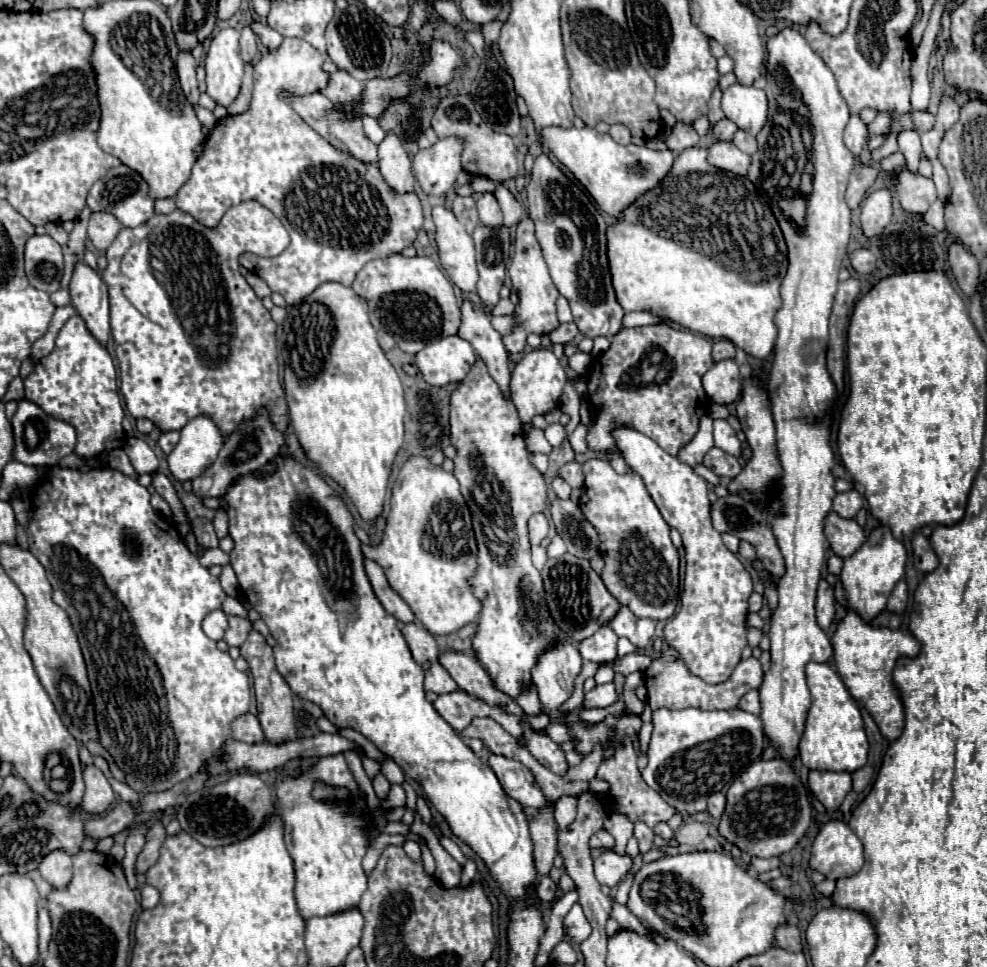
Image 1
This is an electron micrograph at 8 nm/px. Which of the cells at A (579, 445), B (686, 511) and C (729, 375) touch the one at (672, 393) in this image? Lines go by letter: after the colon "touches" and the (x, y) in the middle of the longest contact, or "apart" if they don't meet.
A: touches (585, 438)
B: touches (645, 435)
C: touches (702, 383)

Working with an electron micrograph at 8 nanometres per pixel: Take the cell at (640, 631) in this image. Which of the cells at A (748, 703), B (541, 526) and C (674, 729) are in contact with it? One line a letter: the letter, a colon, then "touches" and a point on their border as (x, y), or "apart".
A: apart
B: apart
C: apart

